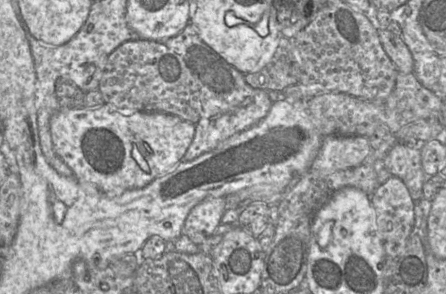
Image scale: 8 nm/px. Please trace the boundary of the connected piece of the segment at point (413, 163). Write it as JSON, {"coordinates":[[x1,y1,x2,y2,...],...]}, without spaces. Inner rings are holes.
{"coordinates":[[417,142,414,147,396,143,382,160,380,167,386,168,392,176,398,177,406,185,414,202,423,198,423,184,426,176,421,165,421,147]]}

